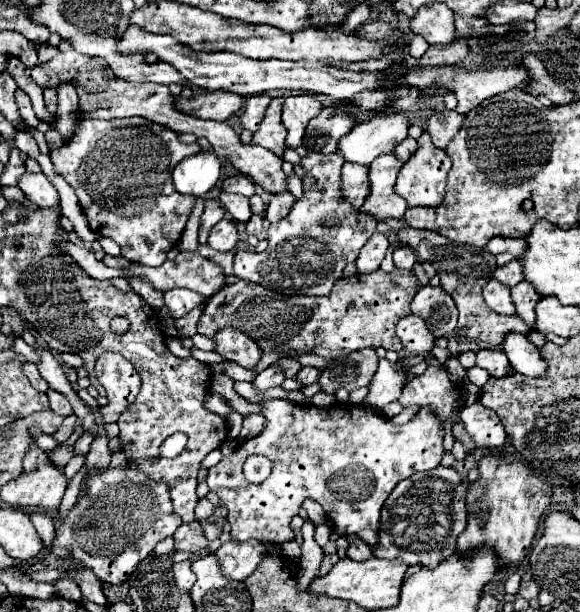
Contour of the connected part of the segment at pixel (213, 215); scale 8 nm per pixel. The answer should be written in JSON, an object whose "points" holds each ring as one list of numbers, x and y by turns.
{"points":[[212,197,206,199,206,207,204,213,200,217,200,233,198,233,198,243,200,245,208,245,208,233,212,231,212,227,224,217,224,209,220,207,218,201,214,201]]}

